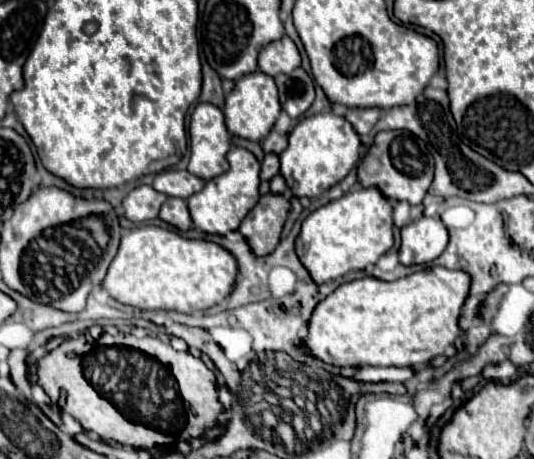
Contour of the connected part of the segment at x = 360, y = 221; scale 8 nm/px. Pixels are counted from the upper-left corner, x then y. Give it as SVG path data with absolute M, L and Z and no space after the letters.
M362 187L310 213L296 239L296 253L310 277L322 285L340 279L350 269L366 269L368 263L376 263L394 245L392 229L392 201L378 187Z

